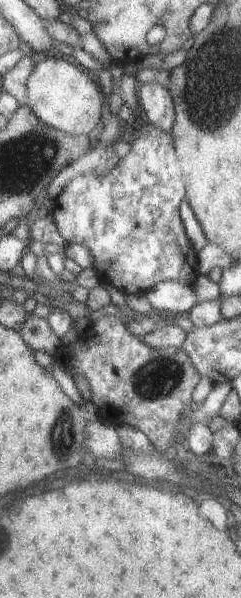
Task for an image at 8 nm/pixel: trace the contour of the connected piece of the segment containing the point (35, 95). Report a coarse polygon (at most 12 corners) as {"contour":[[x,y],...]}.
{"contour":[[55,53],[24,102],[41,124],[87,135],[106,106],[97,80]]}

